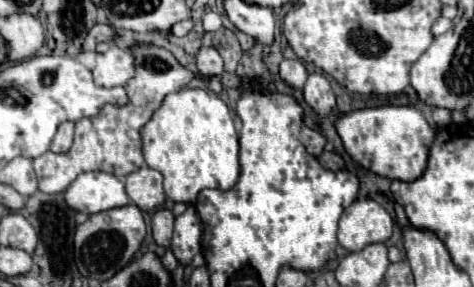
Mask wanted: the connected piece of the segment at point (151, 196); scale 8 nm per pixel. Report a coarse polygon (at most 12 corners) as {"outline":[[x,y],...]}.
{"outline":[[147,165],[125,177],[141,211],[165,203],[163,175]]}

